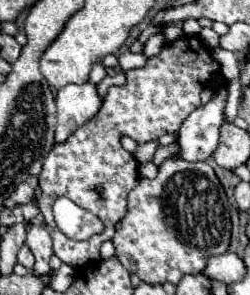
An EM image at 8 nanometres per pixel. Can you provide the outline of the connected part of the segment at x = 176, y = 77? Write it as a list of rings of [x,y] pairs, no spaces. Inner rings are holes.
[[[181,37],[175,43],[165,45],[163,51],[157,57],[151,57],[145,67],[127,71],[127,83],[123,87],[109,89],[101,111],[79,127],[67,143],[59,143],[51,149],[39,173],[39,185],[43,189],[39,209],[53,237],[53,251],[63,263],[73,269],[97,265],[101,243],[113,239],[115,223],[127,213],[127,195],[141,177],[139,173],[125,171],[125,149],[121,147],[119,137],[129,135],[137,143],[147,143],[165,133],[177,133],[185,117],[201,105],[199,93],[207,79],[217,71],[219,65],[211,59],[209,49],[199,39],[191,37],[189,41],[187,37]],[[97,189],[103,189],[101,197],[95,193]],[[57,197],[69,197],[79,207],[95,213],[103,221],[105,231],[87,241],[71,241],[65,237],[57,229],[51,213],[51,205]]]

